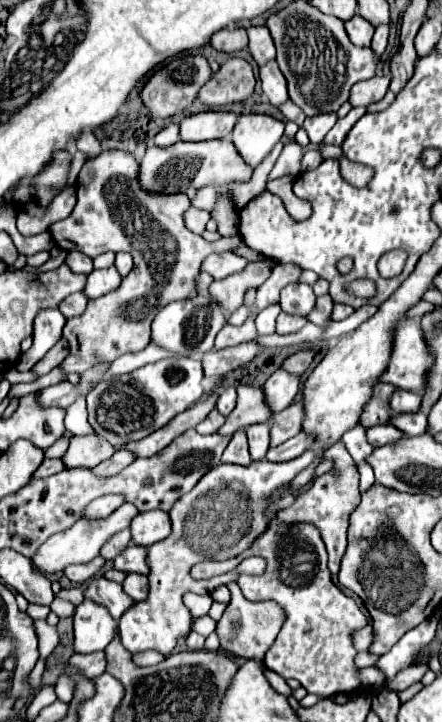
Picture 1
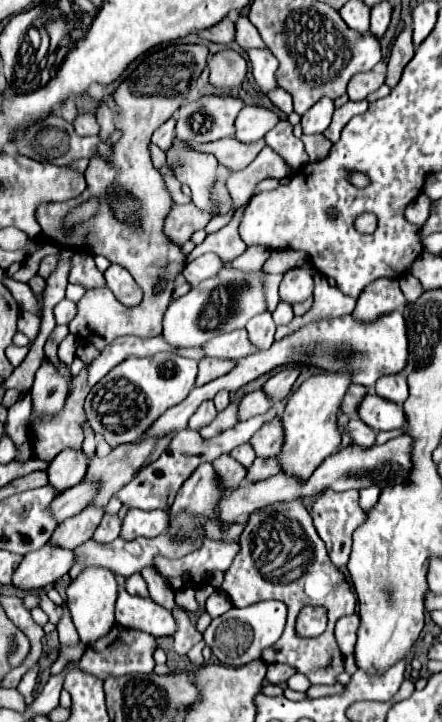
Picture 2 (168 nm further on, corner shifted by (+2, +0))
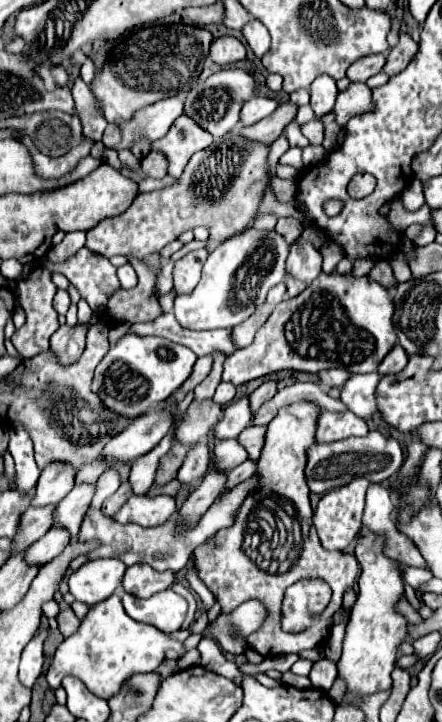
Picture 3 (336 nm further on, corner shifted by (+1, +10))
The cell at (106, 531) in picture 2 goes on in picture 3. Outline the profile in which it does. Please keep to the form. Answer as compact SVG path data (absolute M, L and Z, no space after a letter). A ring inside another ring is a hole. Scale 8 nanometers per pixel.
M123 482L123 484L119 486L119 490L117 490L115 494L111 494L111 496L103 502L103 512L105 512L107 516L113 516L131 496L133 496L131 484L129 484L129 482Z

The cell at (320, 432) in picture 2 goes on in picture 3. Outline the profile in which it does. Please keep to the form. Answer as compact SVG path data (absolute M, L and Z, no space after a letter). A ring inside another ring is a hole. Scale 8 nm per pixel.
M299 402L299 404L291 404L281 408L281 412L275 416L273 422L269 422L267 426L267 434L265 434L265 446L261 452L261 458L257 460L257 472L255 476L259 478L259 488L255 488L241 504L233 526L223 528L221 532L217 532L217 536L211 536L211 540L205 540L205 544L201 544L201 548L197 548L195 556L195 568L197 568L197 576L199 580L211 590L215 602L221 606L221 612L229 614L233 612L239 604L247 602L247 600L261 600L269 612L269 616L265 618L265 624L261 624L259 632L253 632L251 636L247 636L247 644L259 652L261 656L279 656L279 654L291 654L291 652L301 652L305 648L315 648L321 642L327 640L329 636L329 628L331 628L331 616L337 612L337 608L341 608L341 598L343 592L353 586L357 574L359 574L359 562L353 554L345 554L345 552L327 552L321 548L319 544L319 536L313 528L313 510L309 504L309 488L305 482L305 462L307 462L307 448L315 444L315 426L317 426L317 416L319 416L319 408L313 402ZM301 578L323 578L331 590L331 602L327 604L327 608L317 616L317 624L309 626L303 632L295 632L295 634L287 634L281 630L281 600L283 600L283 592L287 586L295 584Z

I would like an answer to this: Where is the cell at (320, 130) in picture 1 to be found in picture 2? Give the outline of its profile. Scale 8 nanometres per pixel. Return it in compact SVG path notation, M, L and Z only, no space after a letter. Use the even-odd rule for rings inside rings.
M322 98L316 102L304 116L302 116L302 130L304 134L322 134L332 120L334 102L330 98Z

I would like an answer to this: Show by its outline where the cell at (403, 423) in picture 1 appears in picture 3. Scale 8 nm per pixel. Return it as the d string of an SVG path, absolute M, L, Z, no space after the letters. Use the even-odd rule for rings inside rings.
M351 374L349 380L343 384L341 400L355 412L359 418L371 418L377 414L375 404L375 388L379 382L379 374Z

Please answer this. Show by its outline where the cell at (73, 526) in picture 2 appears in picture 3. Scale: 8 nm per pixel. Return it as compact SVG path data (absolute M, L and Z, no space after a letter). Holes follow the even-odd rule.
M51 528L43 538L39 538L25 550L25 562L43 566L55 556L59 556L67 544L69 544L69 534L63 528Z

